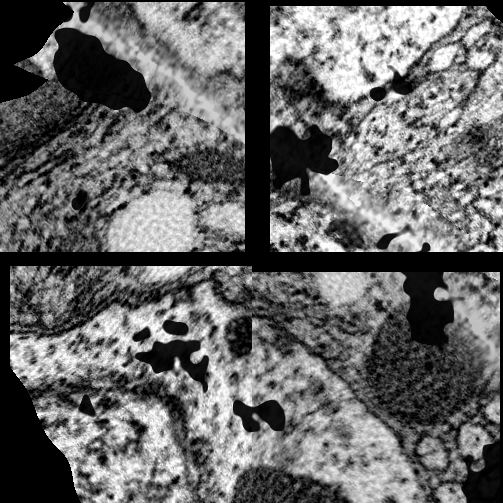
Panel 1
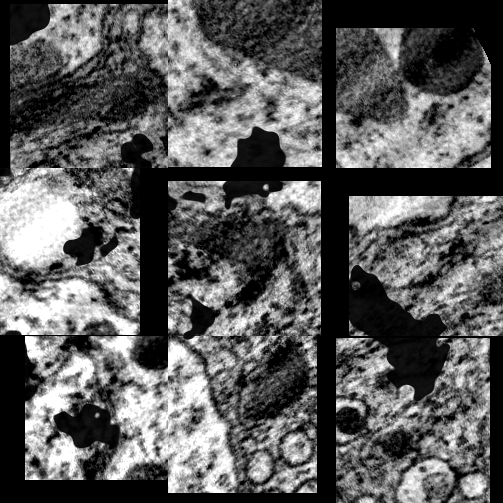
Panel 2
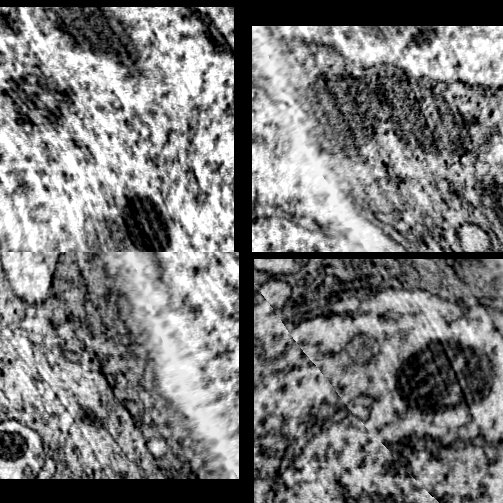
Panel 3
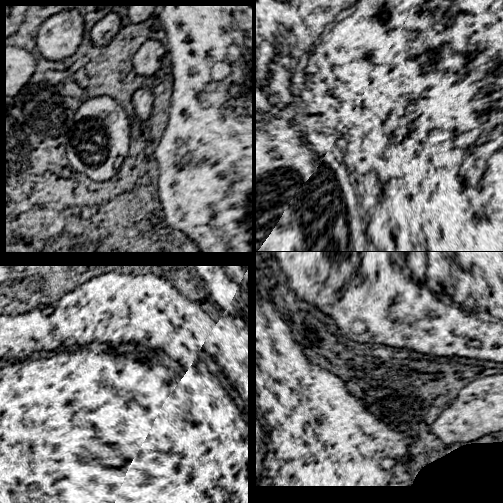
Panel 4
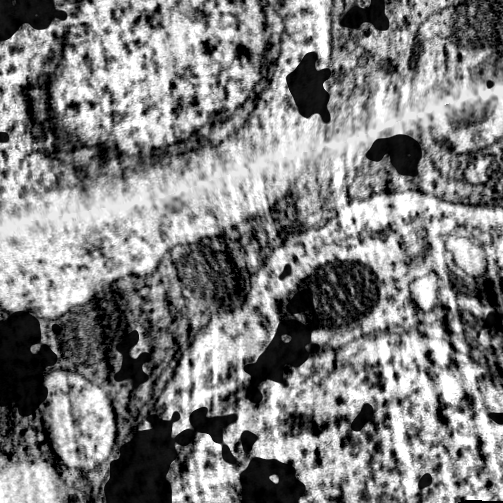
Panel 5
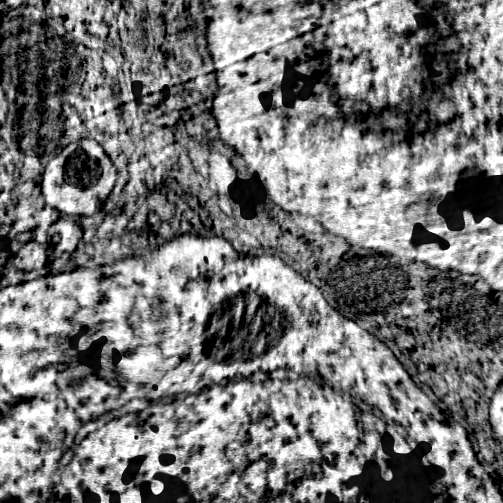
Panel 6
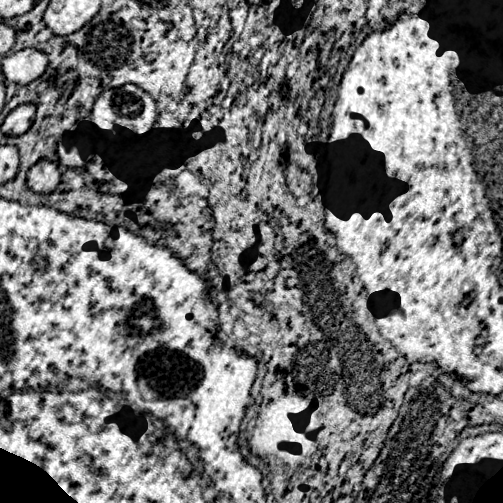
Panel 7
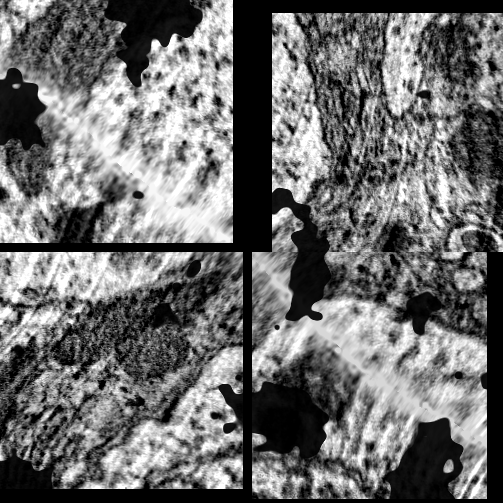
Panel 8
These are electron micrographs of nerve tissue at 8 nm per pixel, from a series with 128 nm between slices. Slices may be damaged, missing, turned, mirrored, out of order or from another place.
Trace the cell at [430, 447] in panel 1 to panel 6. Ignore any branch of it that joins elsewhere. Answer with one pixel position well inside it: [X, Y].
[29, 258]

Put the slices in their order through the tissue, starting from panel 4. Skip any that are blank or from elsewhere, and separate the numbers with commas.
4, 5, 6, 3, 8, 7, 2, 1

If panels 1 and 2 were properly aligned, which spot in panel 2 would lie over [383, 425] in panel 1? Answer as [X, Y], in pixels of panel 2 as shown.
[223, 445]

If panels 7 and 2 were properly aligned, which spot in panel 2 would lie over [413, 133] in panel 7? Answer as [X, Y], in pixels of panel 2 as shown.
[371, 158]

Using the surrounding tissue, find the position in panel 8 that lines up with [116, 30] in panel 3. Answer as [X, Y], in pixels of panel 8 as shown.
[74, 7]

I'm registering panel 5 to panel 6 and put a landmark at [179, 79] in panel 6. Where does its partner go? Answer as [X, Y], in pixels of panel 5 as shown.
[354, 55]

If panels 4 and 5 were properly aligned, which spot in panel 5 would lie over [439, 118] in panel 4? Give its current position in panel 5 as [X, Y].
[359, 461]

